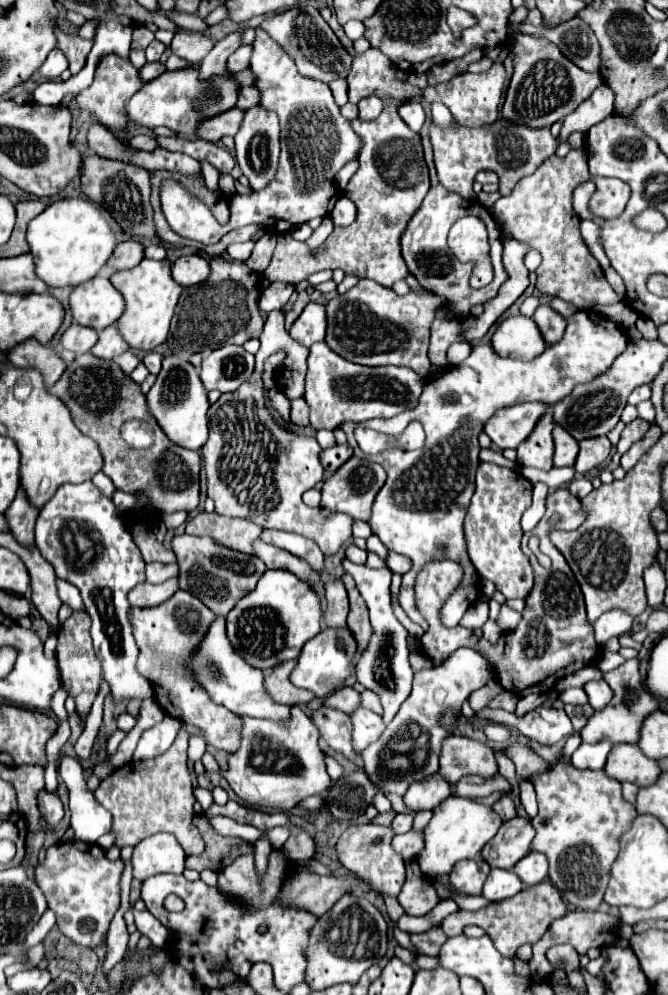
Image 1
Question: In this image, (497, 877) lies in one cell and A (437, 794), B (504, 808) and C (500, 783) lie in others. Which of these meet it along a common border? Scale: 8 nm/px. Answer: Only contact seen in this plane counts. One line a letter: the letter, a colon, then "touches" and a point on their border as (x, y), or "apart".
A: apart
B: apart
C: apart

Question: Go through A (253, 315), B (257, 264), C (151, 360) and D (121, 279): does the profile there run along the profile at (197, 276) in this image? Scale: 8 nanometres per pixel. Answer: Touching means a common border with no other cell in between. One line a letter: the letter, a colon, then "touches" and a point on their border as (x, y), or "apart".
A: touches (204, 279)
B: apart
C: apart
D: touches (173, 277)

